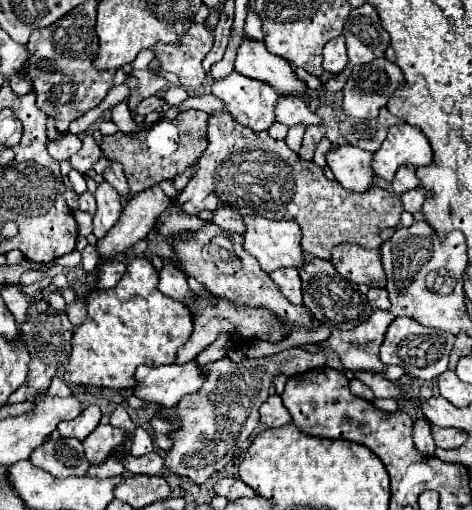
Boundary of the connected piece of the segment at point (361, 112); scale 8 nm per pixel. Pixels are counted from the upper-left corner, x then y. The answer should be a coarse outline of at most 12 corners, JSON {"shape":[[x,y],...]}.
{"shape":[[385,57],[353,69],[345,115],[377,117],[401,85]]}

